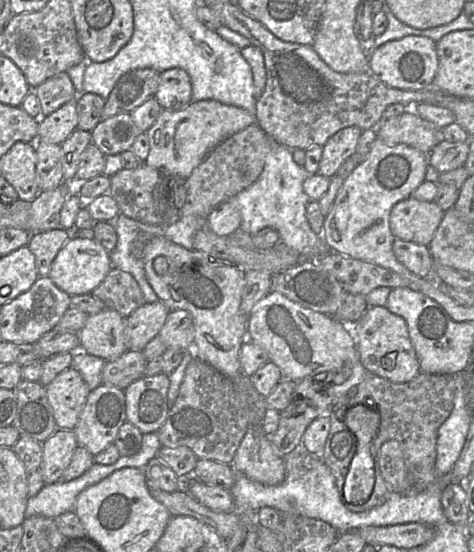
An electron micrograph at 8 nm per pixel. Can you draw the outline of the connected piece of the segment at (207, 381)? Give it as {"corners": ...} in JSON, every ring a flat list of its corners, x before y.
{"corners":[[195,357,186,367,175,403,169,409,168,417,158,431,159,442,161,447,188,447,198,459,231,464,248,425,250,423,262,423,263,427,265,409,265,398,255,390,250,376,241,375,239,378,232,380,210,364]]}

